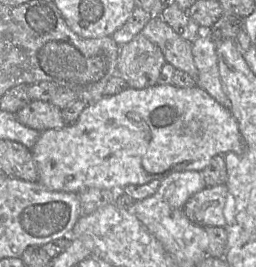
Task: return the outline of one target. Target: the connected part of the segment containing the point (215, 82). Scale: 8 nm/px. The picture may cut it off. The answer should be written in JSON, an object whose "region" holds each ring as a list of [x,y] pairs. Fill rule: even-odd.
{"region":[[[198,31],[198,38],[192,43],[192,55],[198,70],[196,86],[231,111],[231,102],[223,90],[219,74],[216,42],[210,36],[199,36]]]}

